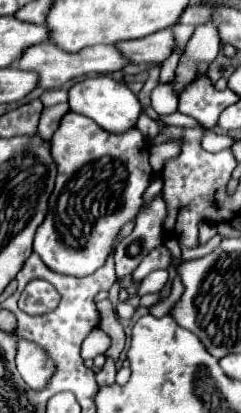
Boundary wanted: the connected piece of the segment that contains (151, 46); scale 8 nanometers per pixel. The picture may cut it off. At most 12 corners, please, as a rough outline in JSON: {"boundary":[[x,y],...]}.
{"boundary":[[171,28],[125,40],[117,50],[133,64],[161,64],[173,48]]}

